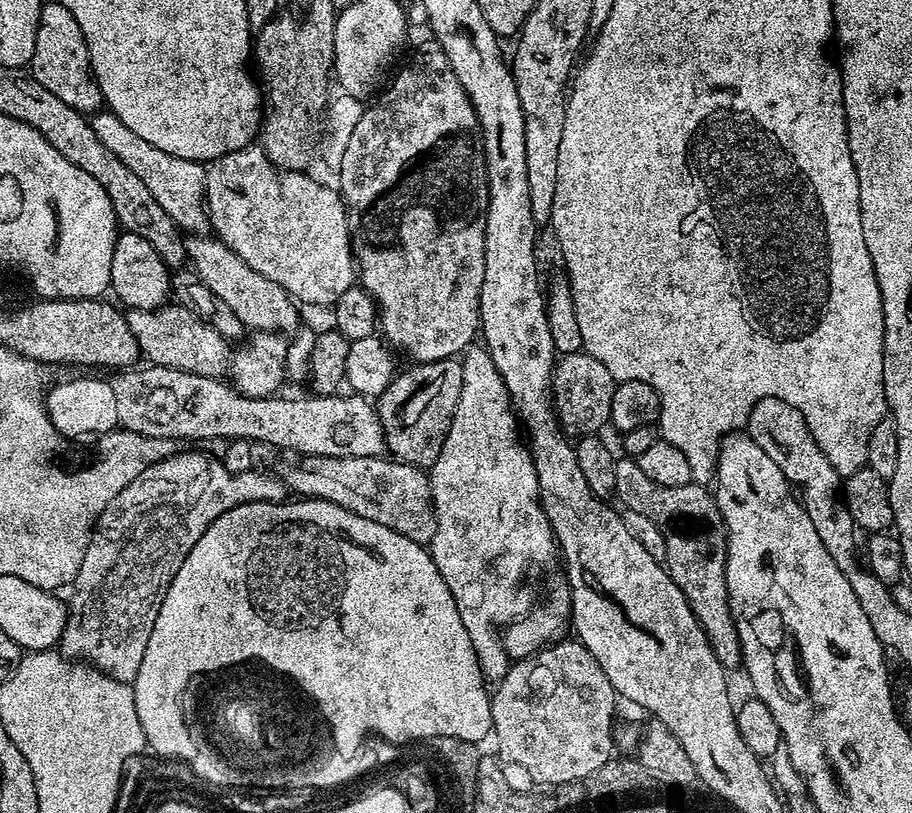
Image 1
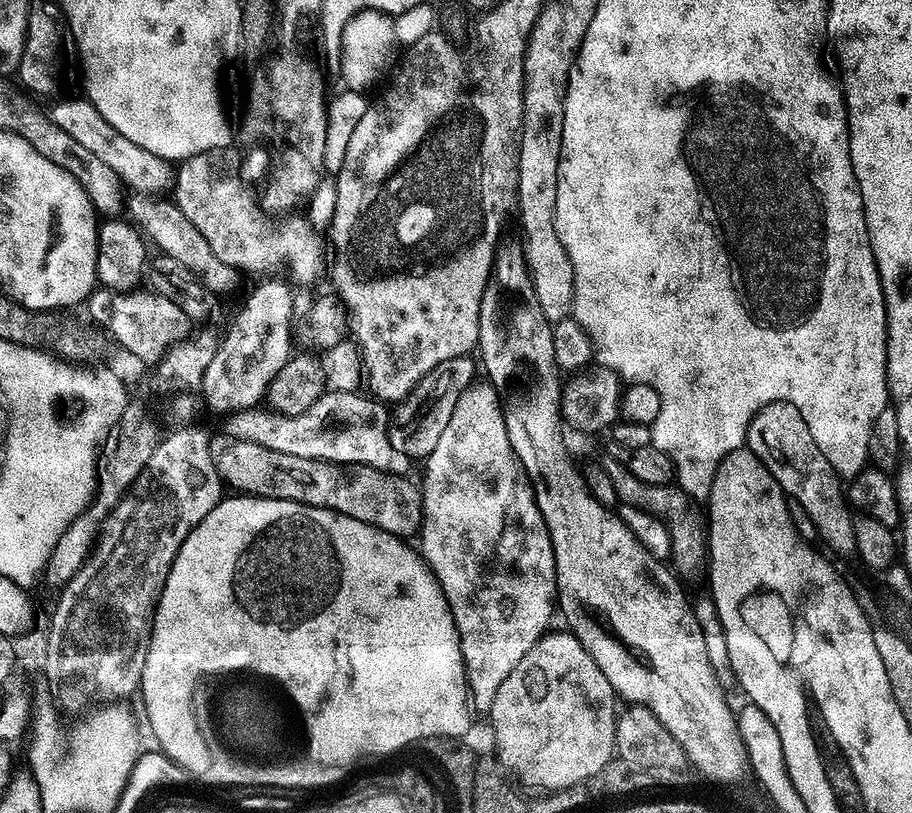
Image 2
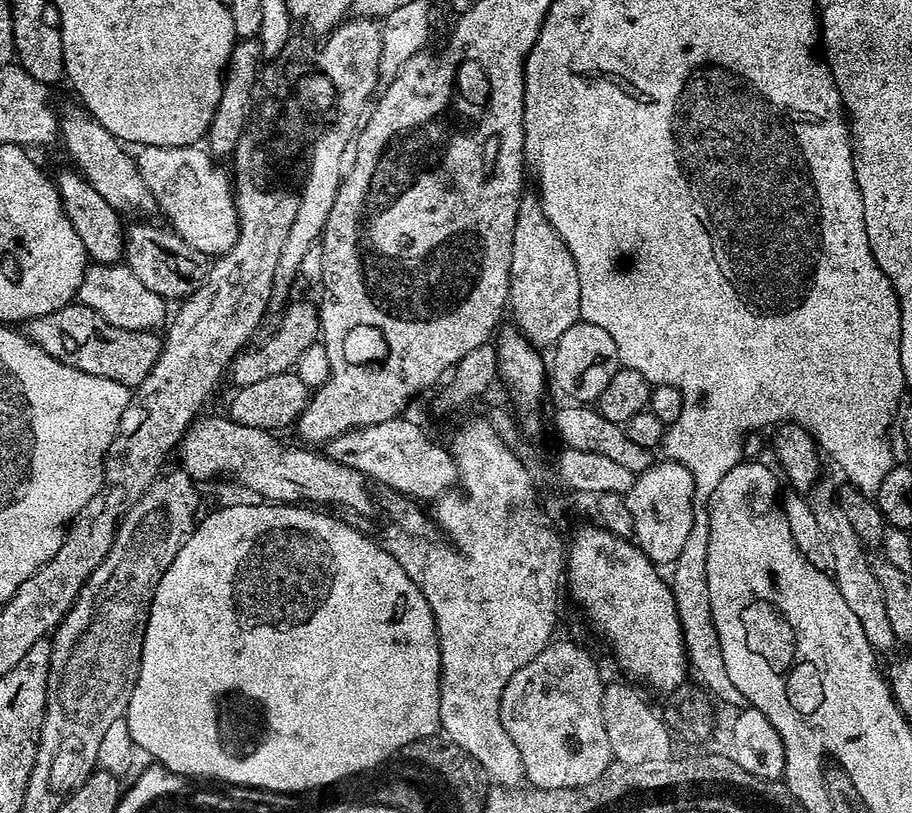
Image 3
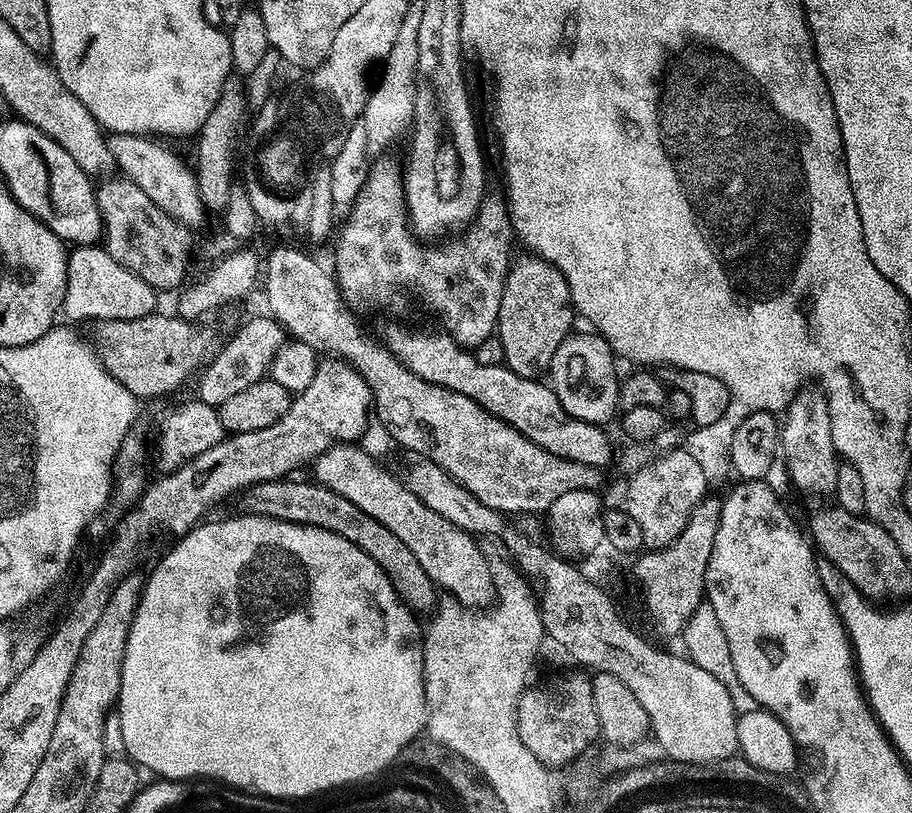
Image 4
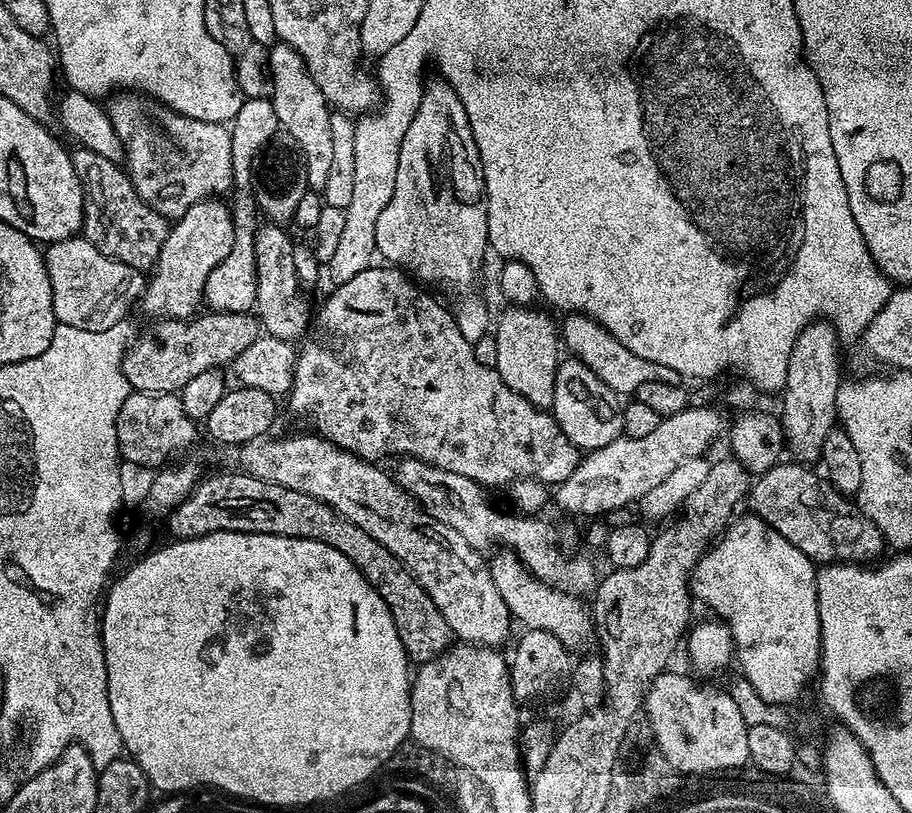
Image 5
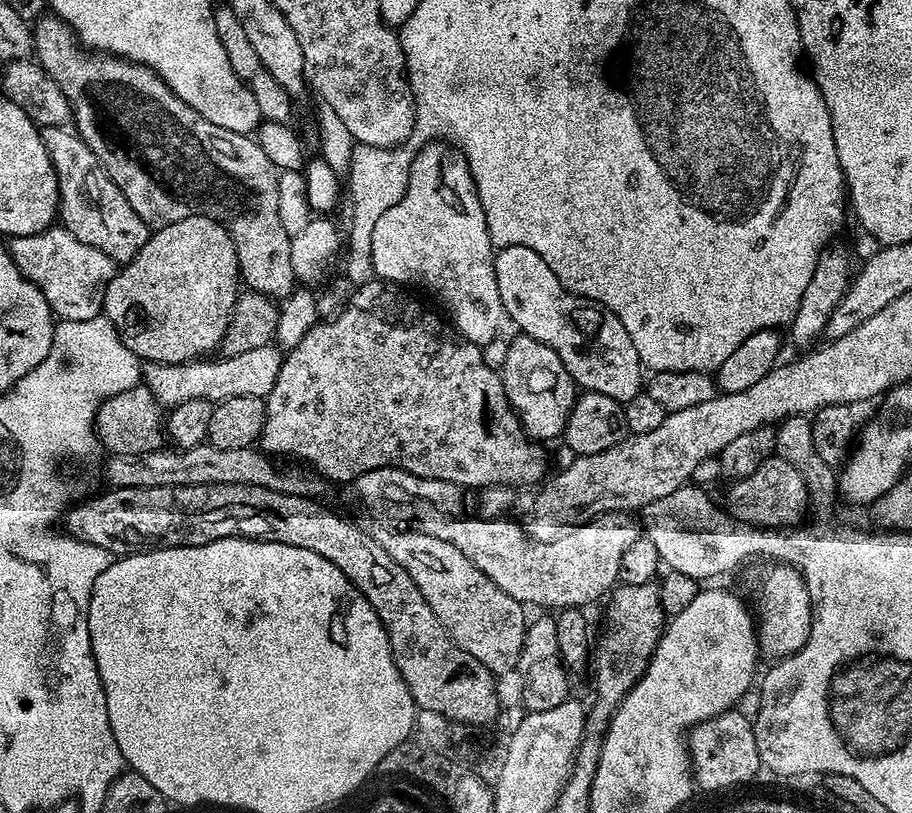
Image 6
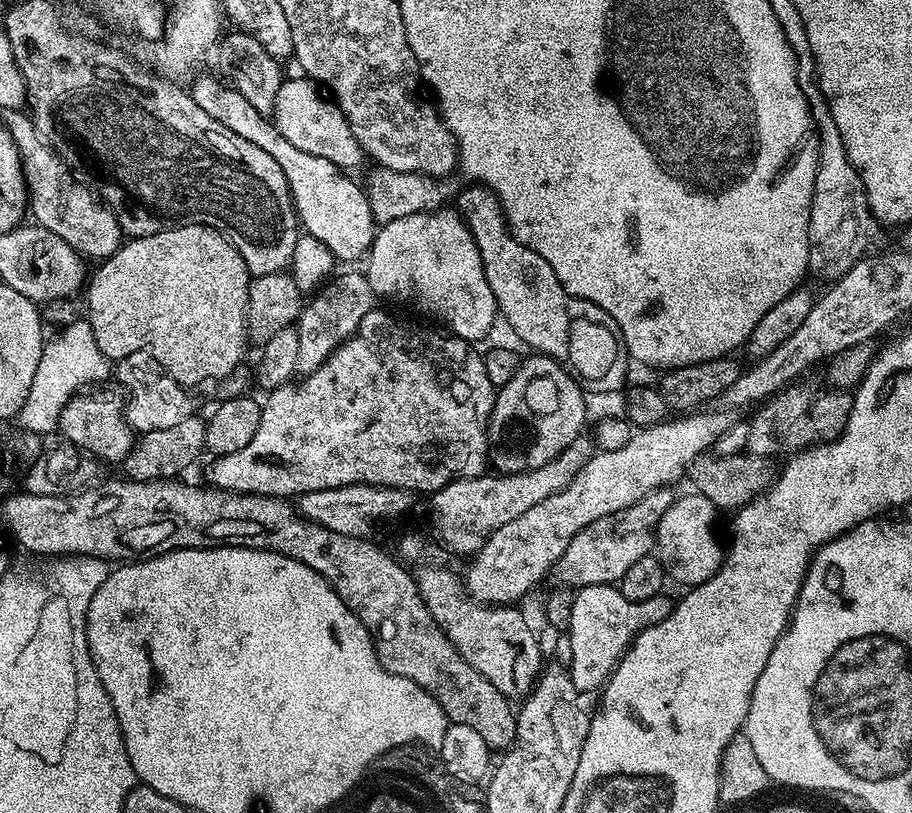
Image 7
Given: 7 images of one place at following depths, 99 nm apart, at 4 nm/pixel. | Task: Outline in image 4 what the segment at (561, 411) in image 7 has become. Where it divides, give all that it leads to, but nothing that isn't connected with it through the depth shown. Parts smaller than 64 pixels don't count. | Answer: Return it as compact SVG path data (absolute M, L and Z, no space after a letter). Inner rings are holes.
M535 254L527 255L517 264L515 261L504 278L496 332L502 342L506 367L519 376L540 378L549 371L558 346L573 331L574 309L568 283L556 265Z

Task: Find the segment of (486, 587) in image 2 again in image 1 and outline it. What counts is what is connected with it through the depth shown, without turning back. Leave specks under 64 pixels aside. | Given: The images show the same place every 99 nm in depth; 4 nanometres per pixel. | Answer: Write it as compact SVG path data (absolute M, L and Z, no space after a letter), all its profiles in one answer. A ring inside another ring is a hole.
M472 346L463 353L460 365L462 394L458 394L458 406L454 410L450 430L430 469L432 505L436 511L436 529L430 551L434 566L438 566L438 574L442 574L442 582L446 582L446 586L450 586L450 594L454 594L454 606L458 606L458 618L462 618L466 634L470 634L480 672L485 681L499 682L510 667L502 629L534 607L534 599L528 593L527 586L520 583L535 564L550 563L552 552L554 556L558 545L540 505L538 478L532 465L531 451L521 437L521 441L516 437L518 417L506 390L506 382L502 382L502 374L498 374L498 366L494 366L494 358L487 348Z

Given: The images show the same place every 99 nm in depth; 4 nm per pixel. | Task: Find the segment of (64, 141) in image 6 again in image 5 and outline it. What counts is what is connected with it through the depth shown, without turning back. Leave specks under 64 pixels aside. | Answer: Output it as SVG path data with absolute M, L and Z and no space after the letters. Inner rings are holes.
M77 147L71 151L72 165L78 174L80 184L84 187L84 226L82 235L102 254L114 258L131 268L151 270L156 266L162 246L168 237L170 227L169 217L158 214L140 197L138 190L134 190L132 180L127 171L117 161L103 158L96 151Z

